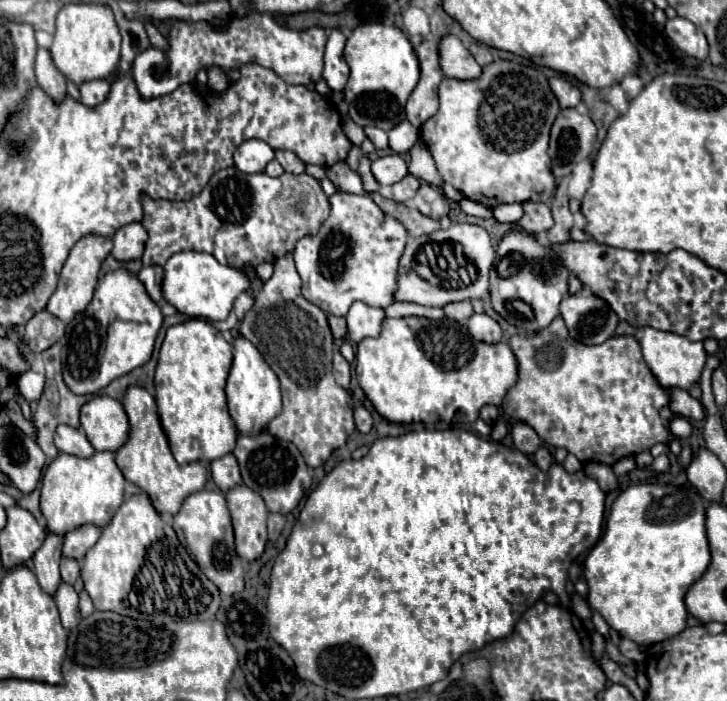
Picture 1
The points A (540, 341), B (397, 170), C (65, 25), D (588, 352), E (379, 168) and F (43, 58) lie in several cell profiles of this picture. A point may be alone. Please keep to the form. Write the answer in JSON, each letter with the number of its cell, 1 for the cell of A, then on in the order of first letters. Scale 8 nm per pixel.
{"A":1,"B":2,"C":3,"D":1,"E":2,"F":4}

